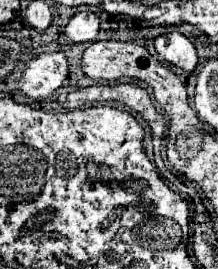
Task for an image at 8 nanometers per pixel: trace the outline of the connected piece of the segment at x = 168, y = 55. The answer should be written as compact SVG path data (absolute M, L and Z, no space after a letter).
M172 32L168 36L158 36L154 40L154 46L156 46L156 52L162 56L164 62L170 62L184 72L194 72L194 68L198 64L196 48L180 32Z

